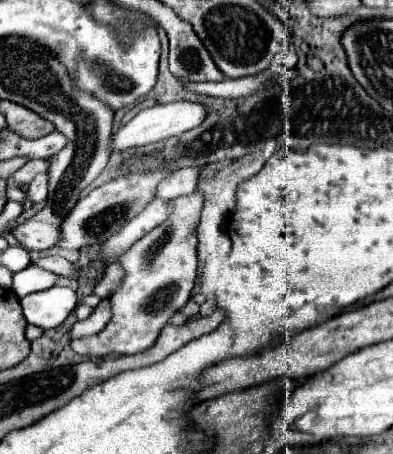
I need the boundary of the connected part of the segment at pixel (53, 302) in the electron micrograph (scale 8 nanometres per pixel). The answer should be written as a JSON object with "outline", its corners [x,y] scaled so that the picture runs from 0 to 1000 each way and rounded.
{"outline":[[[137,628],[112,641],[92,641],[51,659],[61,698],[71,711],[107,725],[148,720],[198,672],[198,650],[183,632]]]}

